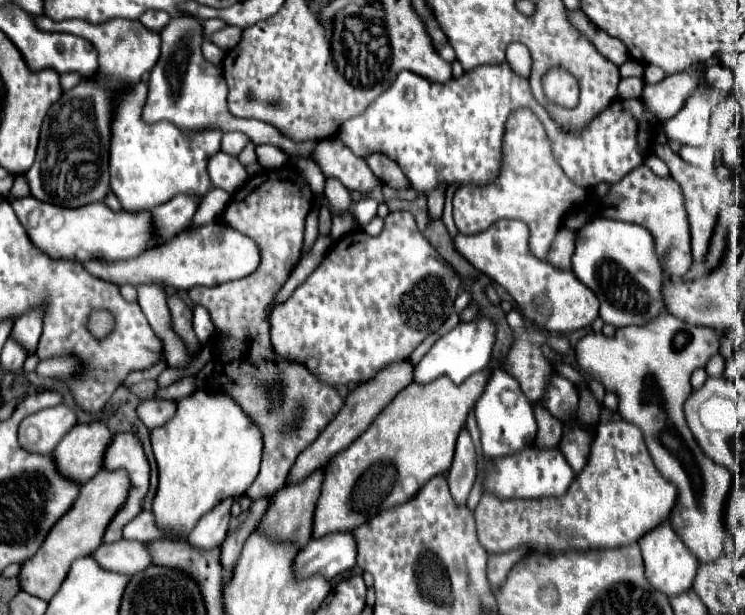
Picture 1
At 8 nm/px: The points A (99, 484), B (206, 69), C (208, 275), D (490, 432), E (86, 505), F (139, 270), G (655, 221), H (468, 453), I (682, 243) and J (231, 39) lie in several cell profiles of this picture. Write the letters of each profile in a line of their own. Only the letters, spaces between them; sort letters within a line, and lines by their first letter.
A E
B
C F
D
G I
H
J

